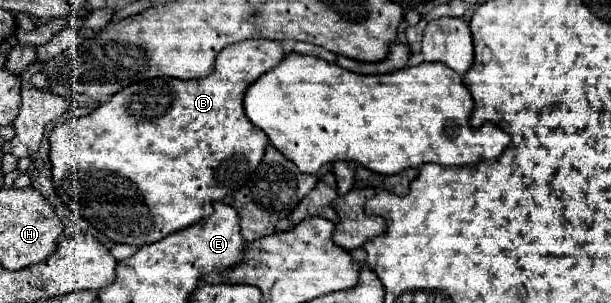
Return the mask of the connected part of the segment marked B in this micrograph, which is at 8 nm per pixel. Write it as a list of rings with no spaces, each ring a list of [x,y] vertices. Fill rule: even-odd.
[[[242,40],[218,54],[214,72],[206,78],[150,78],[134,82],[100,104],[92,114],[58,124],[50,134],[56,194],[74,214],[90,220],[96,230],[122,244],[146,246],[208,218],[214,214],[212,202],[238,192],[266,152],[268,136],[244,114],[244,94],[254,80],[280,64],[284,54],[278,40]]]

